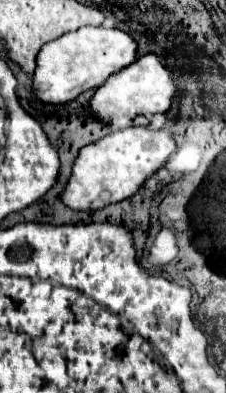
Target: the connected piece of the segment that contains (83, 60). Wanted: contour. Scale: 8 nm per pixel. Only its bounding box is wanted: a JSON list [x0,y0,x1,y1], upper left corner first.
[34,27,138,103]

